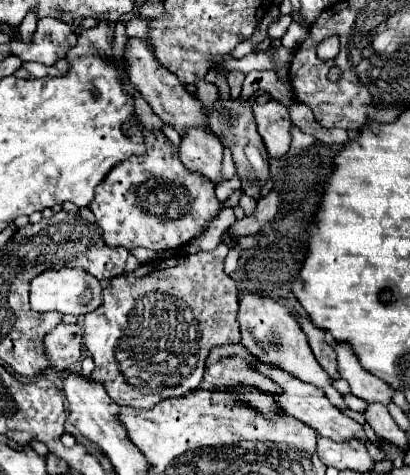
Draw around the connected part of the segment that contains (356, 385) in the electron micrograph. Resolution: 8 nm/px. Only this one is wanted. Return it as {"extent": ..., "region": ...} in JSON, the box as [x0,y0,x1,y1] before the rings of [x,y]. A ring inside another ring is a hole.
{"extent":[332,341,392,405],"region":[[[332,341],[332,349],[336,353],[338,373],[342,379],[348,381],[352,395],[368,401],[368,403],[382,403],[388,405],[392,401],[392,387],[384,383],[382,379],[368,373],[362,365],[356,353],[352,351],[350,343]]]}

